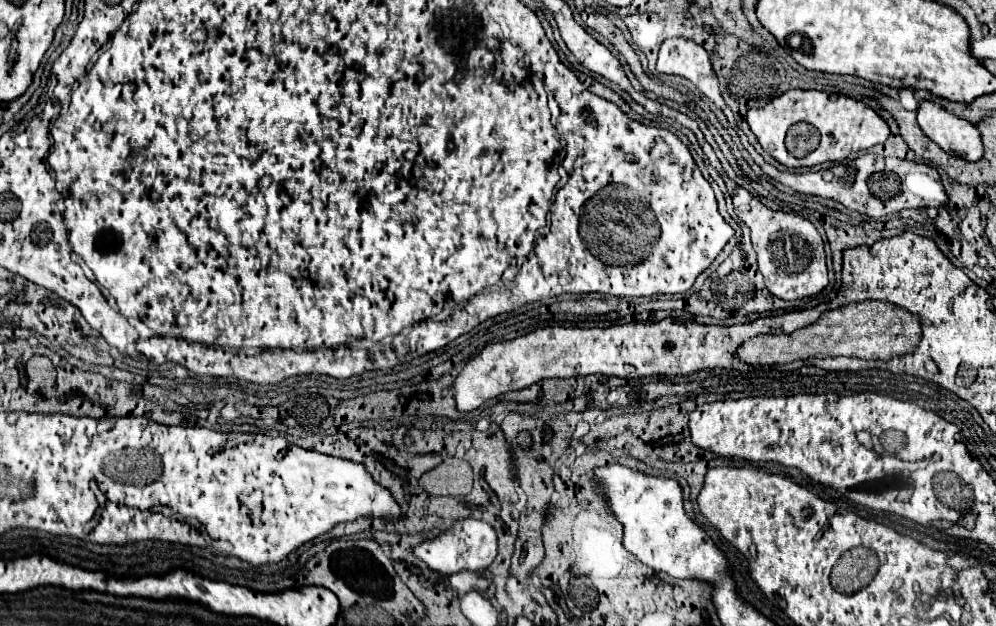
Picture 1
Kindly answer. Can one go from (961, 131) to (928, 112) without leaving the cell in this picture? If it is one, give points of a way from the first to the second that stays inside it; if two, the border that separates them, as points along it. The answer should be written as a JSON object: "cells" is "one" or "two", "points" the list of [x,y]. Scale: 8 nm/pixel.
{"cells":"one","points":[[947,120]]}

